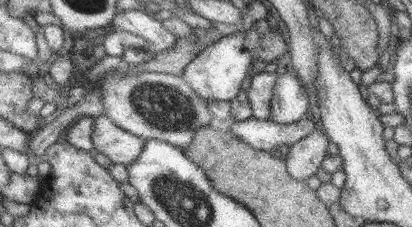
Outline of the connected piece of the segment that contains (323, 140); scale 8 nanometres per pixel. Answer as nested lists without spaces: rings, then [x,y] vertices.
[[[320,128],[290,145],[283,159],[289,177],[305,181],[319,169],[327,153],[327,136]]]

